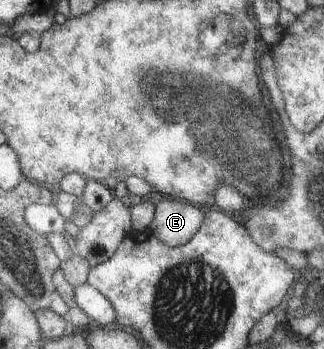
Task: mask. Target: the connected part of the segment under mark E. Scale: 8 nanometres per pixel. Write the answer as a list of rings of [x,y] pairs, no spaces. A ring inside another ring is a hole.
[[[163,196],[155,206],[149,232],[171,247],[183,246],[201,228],[203,210],[171,196]]]

